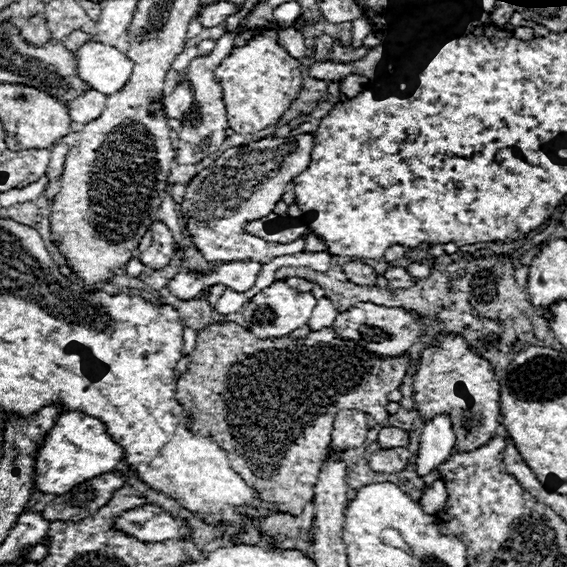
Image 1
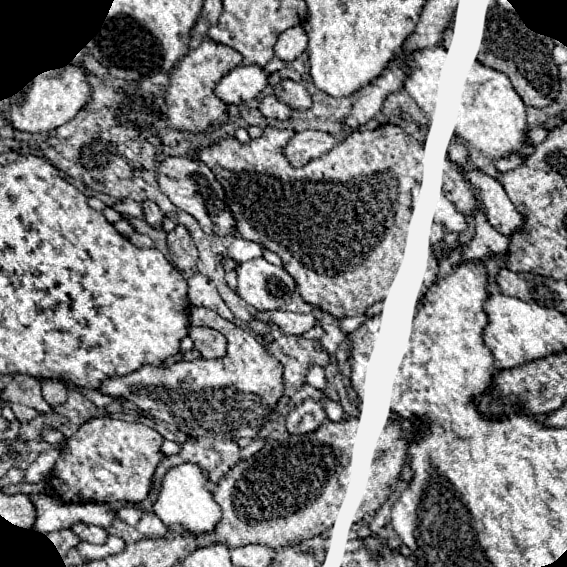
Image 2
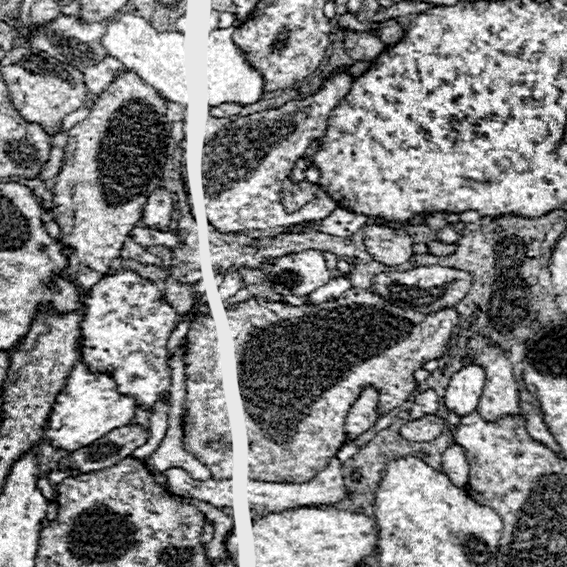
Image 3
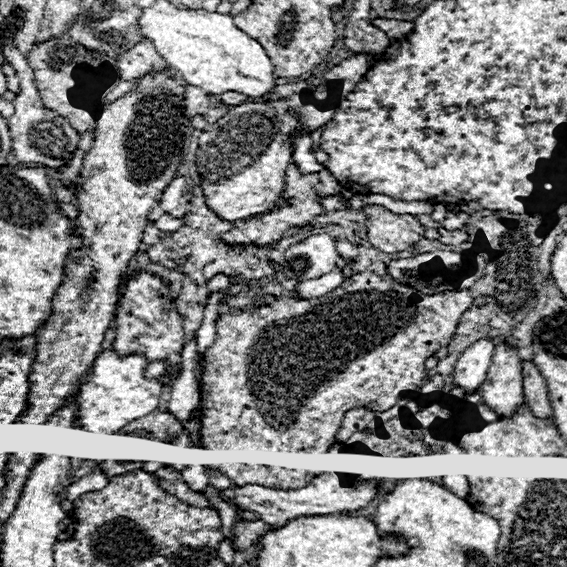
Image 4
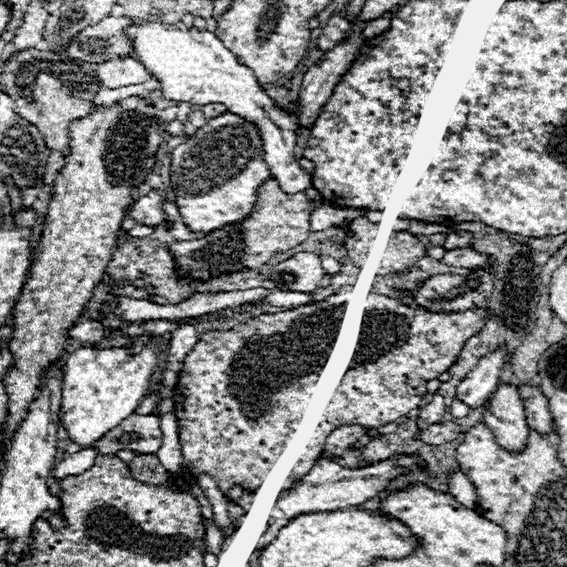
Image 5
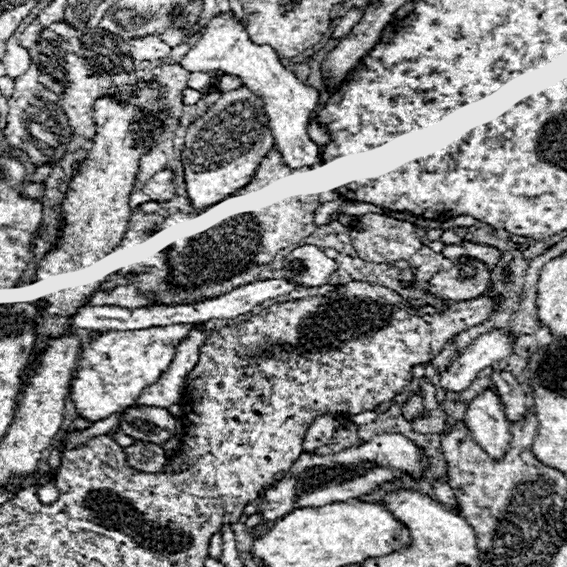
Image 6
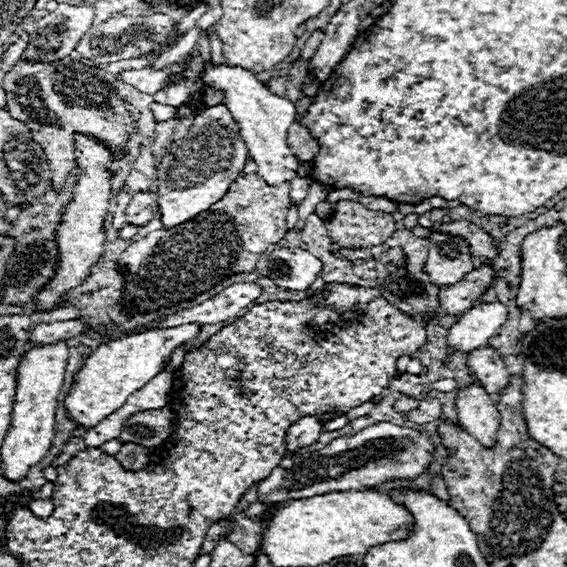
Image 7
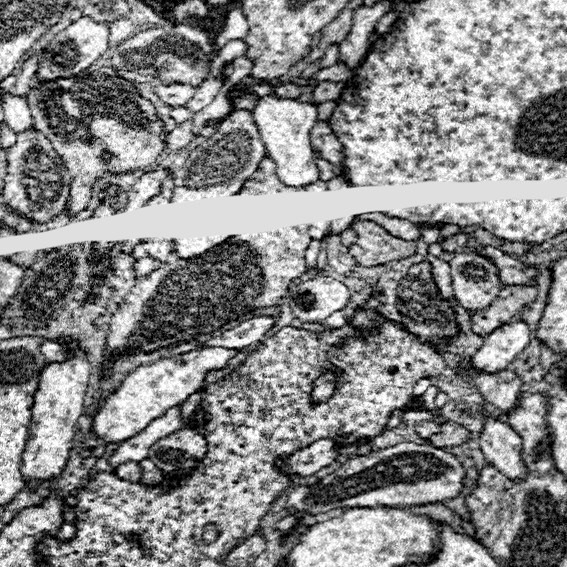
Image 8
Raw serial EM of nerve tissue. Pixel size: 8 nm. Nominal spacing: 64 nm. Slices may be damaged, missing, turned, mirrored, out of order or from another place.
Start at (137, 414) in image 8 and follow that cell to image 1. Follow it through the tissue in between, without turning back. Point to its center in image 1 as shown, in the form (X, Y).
(78, 449)

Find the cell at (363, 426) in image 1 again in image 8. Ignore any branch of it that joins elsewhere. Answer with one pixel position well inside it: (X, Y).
(323, 453)

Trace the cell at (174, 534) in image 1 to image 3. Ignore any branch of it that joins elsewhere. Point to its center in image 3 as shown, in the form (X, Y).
(328, 488)

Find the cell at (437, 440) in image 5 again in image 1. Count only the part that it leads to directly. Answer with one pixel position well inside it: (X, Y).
(391, 460)

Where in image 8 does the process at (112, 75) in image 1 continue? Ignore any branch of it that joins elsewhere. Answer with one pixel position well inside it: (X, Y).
(285, 124)

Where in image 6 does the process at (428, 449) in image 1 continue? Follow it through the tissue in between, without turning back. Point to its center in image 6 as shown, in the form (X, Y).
(490, 347)

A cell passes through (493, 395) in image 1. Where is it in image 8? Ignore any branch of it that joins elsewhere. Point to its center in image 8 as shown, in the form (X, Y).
(500, 444)

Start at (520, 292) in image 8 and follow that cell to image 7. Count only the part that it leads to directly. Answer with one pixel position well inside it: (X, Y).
(454, 299)

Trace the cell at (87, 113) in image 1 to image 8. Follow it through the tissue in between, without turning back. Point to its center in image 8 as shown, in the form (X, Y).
(176, 95)

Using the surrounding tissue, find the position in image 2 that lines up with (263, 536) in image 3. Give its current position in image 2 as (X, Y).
(490, 126)

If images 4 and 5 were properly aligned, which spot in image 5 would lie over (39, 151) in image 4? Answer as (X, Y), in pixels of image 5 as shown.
(8, 159)

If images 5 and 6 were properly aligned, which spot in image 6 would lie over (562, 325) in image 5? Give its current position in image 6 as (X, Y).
(548, 324)

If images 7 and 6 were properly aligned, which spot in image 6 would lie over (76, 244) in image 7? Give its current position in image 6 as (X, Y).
(94, 219)

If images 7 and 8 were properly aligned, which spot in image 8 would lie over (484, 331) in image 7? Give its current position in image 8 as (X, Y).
(504, 356)

